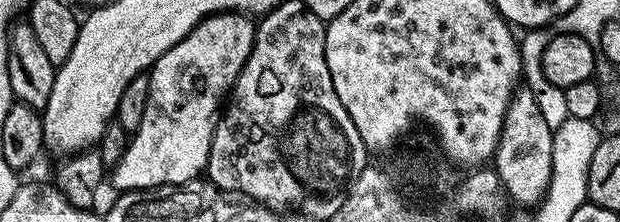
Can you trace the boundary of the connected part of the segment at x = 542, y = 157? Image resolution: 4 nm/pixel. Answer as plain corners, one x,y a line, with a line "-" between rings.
528,86
518,87
513,93
511,102
507,106
507,114
503,118
503,130
499,134
497,150
493,154
492,163
495,165
495,171
501,179
501,187
504,195
518,200
521,204
530,204
536,206
544,200
547,190
549,189
549,179
551,178
551,146
553,145
554,125
549,124
545,117
542,101
539,97
528,88

